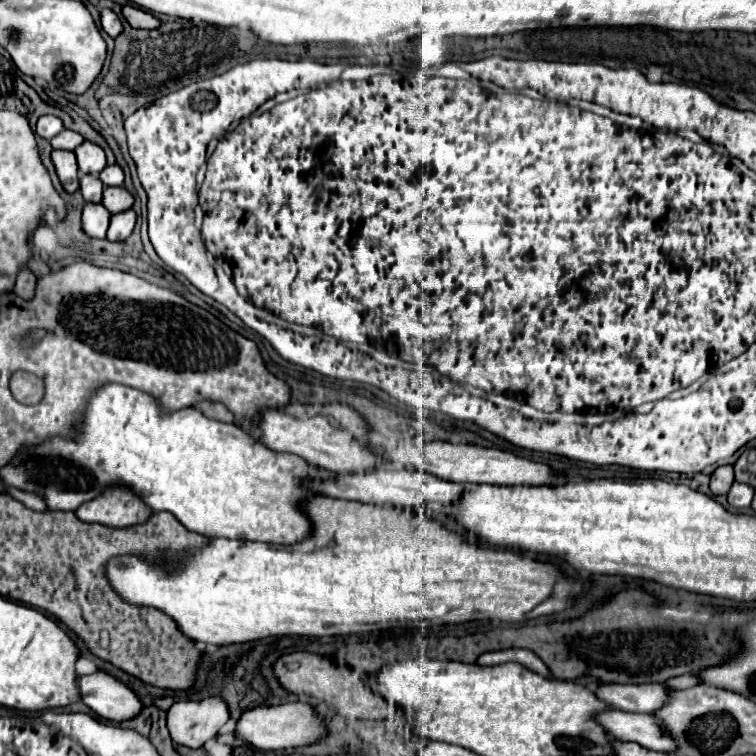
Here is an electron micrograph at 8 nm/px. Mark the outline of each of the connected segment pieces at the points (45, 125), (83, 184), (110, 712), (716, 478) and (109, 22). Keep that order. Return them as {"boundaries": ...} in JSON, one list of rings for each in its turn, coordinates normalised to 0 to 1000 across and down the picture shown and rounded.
{"boundaries":[[[[58,152],[58,155],[53,155],[53,157],[50,157],[50,165],[48,165],[48,176],[50,176],[53,181],[58,181],[58,184],[69,184],[69,181],[77,179],[82,171],[85,171],[82,160],[79,160],[77,155],[71,155],[71,152]]],[[[111,231],[106,237],[106,253],[111,258],[111,266],[119,266],[119,269],[132,269],[135,266],[135,253],[138,253],[138,245],[130,234],[116,234]]],[[[124,888],[122,893],[106,896],[106,914],[108,914],[108,927],[132,948],[146,951],[146,954],[169,954],[177,951],[188,940],[188,927],[183,919],[159,898],[148,896],[140,888]]],[[[955,615],[942,626],[942,636],[939,636],[939,647],[944,655],[960,655],[963,647],[971,639],[971,620],[968,615]]],[[[138,12],[138,15],[135,15],[135,38],[138,38],[148,52],[153,52],[153,49],[161,44],[161,30],[159,30],[159,25],[156,25],[156,20],[153,20],[151,15],[146,15],[146,12]]]]}

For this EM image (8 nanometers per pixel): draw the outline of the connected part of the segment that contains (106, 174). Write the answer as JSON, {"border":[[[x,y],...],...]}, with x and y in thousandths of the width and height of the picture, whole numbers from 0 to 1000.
{"border":[[[143,218],[143,221],[132,229],[132,237],[138,239],[138,245],[159,247],[159,245],[164,245],[164,226],[161,226],[159,218]]]}

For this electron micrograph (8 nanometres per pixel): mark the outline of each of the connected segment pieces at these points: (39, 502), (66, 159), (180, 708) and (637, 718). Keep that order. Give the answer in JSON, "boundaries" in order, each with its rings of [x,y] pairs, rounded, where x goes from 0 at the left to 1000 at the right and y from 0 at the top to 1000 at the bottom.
{"boundaries":[[[[8,644],[8,649],[26,665],[32,665],[34,671],[45,673],[45,676],[63,676],[61,671],[61,663],[56,655],[50,652],[37,652],[37,649],[29,649],[29,647],[21,647],[21,644]]],[[[69,200],[69,213],[74,221],[74,229],[82,239],[82,247],[90,255],[98,255],[103,250],[103,218],[101,205],[95,200]]],[[[288,922],[265,930],[230,930],[222,940],[228,980],[251,991],[265,991],[275,978],[283,978],[299,954],[302,935]]],[[[817,938],[799,940],[791,954],[804,962],[804,970],[810,970],[817,980],[839,980],[852,985],[862,993],[894,993],[897,983],[884,975],[881,964],[876,962],[873,951],[868,946],[854,943],[828,943]]]]}

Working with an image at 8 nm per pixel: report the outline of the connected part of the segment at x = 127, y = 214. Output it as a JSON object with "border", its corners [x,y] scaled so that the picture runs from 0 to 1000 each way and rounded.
{"border":[[[175,276],[148,284],[140,316],[146,316],[146,319],[164,319],[164,316],[169,316],[175,303],[177,303],[177,295],[180,295],[180,282]]]}

